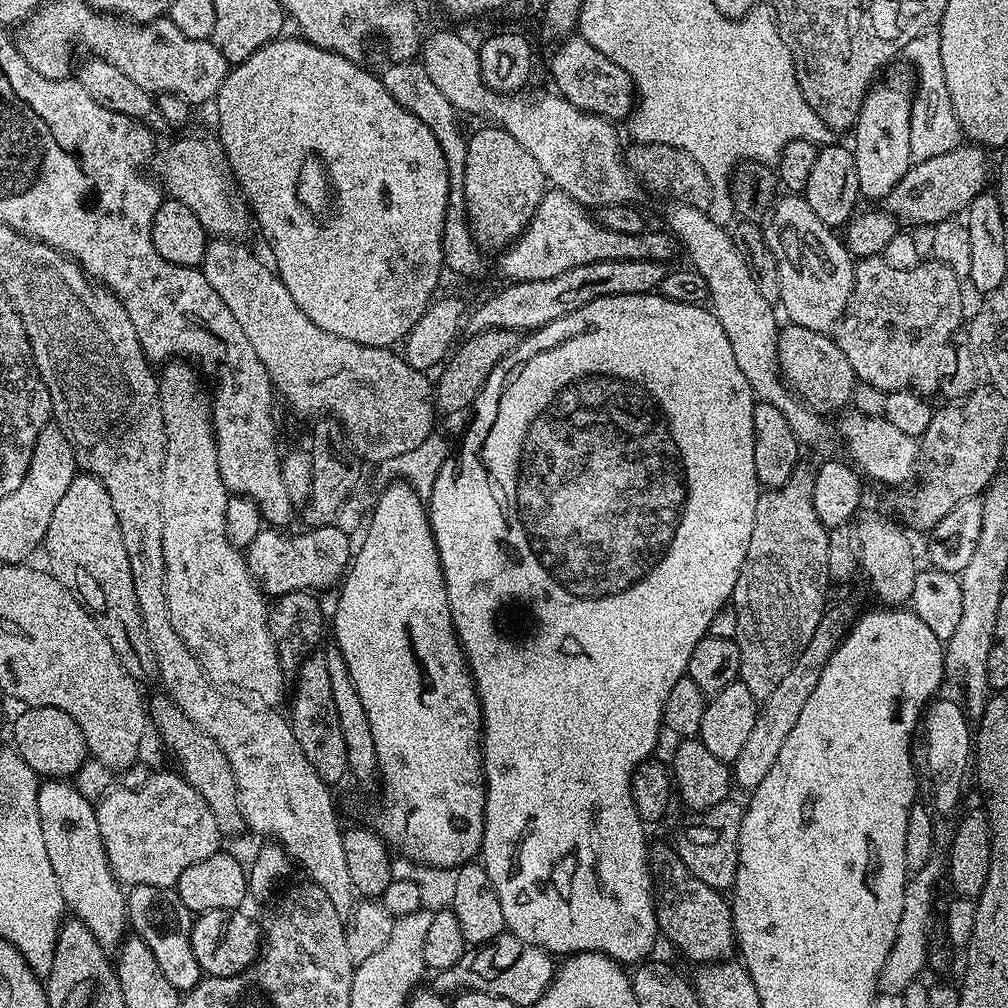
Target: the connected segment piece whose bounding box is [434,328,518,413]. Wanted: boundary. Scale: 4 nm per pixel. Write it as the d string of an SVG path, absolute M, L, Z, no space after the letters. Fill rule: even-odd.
M491 328L486 332L469 335L467 338L469 340L464 345L461 343L445 359L439 369L440 377L435 377L434 403L441 413L460 412L463 408L464 411L471 409L476 396L490 378L494 366L498 366L498 362L502 362L504 357L509 356L518 343L517 333L509 332L507 328Z

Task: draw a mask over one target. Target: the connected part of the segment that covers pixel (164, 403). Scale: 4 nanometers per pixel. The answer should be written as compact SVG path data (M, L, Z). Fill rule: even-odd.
M177 358L163 365L164 373L159 373L160 382L160 405L164 415L164 469L162 470L162 558L166 562L166 578L164 579L164 589L166 590L166 610L168 611L168 621L170 626L174 626L174 634L186 642L186 646L195 654L200 661L200 667L204 670L204 675L217 686L233 684L236 688L241 688L244 692L249 692L252 696L257 696L260 700L276 700L280 696L280 691L284 688L286 673L280 667L278 650L274 646L274 638L270 634L268 625L269 601L266 599L260 587L254 582L254 578L248 569L248 562L245 553L234 547L230 538L226 538L226 502L229 498L228 487L222 482L222 474L218 474L218 450L216 449L216 439L212 433L212 405L209 393L196 393L196 372L197 369L191 363Z

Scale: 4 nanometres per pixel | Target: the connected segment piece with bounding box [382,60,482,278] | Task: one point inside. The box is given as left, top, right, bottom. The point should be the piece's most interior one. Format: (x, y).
(409, 85)

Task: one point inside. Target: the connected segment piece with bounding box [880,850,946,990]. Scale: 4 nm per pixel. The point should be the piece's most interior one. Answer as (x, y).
(910, 954)

